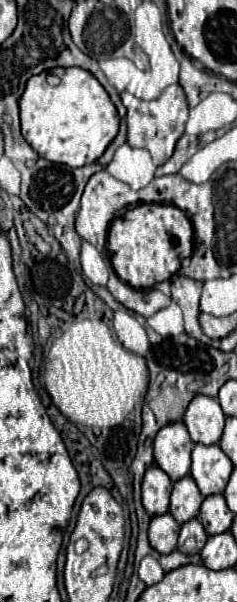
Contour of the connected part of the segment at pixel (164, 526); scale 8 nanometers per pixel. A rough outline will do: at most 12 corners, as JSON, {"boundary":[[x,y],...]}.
{"boundary":[[169,513],[153,517],[149,543],[167,555],[177,549],[179,525]]}

